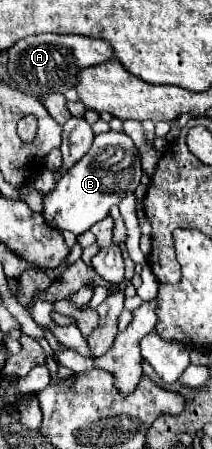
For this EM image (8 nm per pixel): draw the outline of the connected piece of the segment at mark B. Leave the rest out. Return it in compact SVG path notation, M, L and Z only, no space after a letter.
M105 132L95 136L91 150L69 168L57 182L55 190L43 198L43 216L57 230L71 230L73 234L87 232L95 222L103 220L111 206L119 204L121 198L133 194L141 182L143 170L139 150L125 132Z

